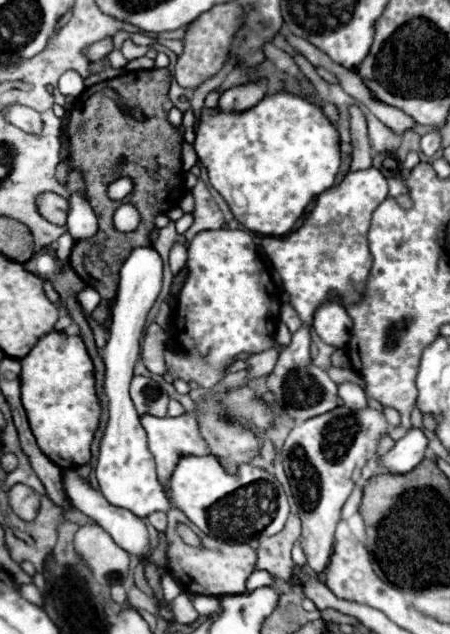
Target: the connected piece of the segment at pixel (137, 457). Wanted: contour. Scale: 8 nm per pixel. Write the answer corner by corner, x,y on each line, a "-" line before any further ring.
135,248
125,260
119,278
117,302
113,308
113,324
109,328
109,340
101,352
105,362
105,392
109,398
109,422
105,436
101,440
99,460
95,476
99,482
101,494
119,508
131,510
135,516
149,516
155,510
169,512
171,504
157,480
155,460
147,448
147,434
139,422
139,414
129,396
129,384
133,378
133,366
139,358
139,338
145,328
147,312
151,310
157,294
161,292
163,278
163,260
155,248

